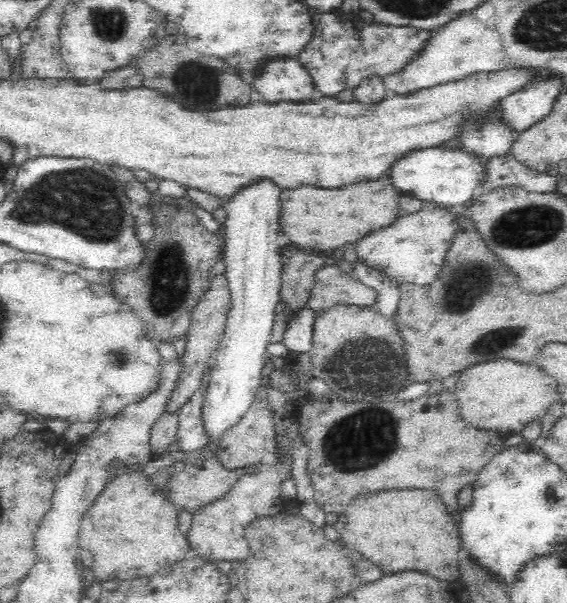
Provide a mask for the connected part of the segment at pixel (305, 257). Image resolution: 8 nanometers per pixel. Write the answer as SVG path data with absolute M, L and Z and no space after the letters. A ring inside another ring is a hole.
M289 243L281 250L283 283L279 297L282 310L288 310L284 318L284 324L287 325L294 320L298 310L306 307L308 300L312 298L316 274L329 264L324 256L317 254L317 251L306 254L301 249Z

